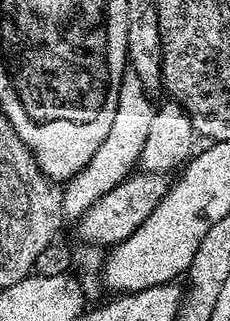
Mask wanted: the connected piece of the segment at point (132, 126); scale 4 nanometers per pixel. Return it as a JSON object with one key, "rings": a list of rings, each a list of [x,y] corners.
{"rings":[[[125,73],[118,92],[118,108],[114,112],[114,124],[110,124],[110,133],[106,135],[106,140],[102,140],[102,144],[98,144],[98,152],[90,156],[90,164],[86,164],[86,168],[82,168],[73,178],[68,179],[63,187],[64,212],[69,219],[79,219],[97,200],[106,196],[106,192],[110,192],[137,169],[154,113],[154,102],[148,98],[151,97],[142,80],[138,80],[136,74]]]}

